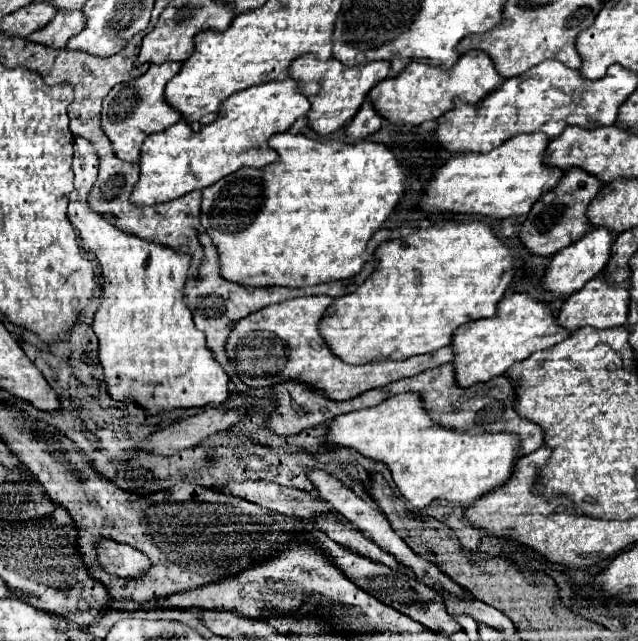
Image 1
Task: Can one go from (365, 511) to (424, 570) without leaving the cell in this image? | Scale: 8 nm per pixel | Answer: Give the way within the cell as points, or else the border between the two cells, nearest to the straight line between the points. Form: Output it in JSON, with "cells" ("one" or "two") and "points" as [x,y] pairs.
{"cells":"one","points":[[392,542]]}

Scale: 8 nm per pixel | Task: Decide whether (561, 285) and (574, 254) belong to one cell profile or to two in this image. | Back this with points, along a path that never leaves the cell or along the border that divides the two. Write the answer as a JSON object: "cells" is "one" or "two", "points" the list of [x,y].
{"cells":"one","points":[[564,282]]}

